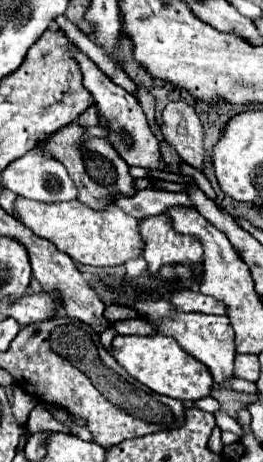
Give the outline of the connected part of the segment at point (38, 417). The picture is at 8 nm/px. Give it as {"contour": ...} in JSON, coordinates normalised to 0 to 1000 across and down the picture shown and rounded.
{"contour":[[[137,877],[106,903],[106,916],[91,920],[99,942],[129,942],[129,937],[160,937],[160,933],[251,933],[251,937],[278,939],[266,929],[251,929],[243,920],[228,920],[190,890],[175,890],[160,877]]]}

